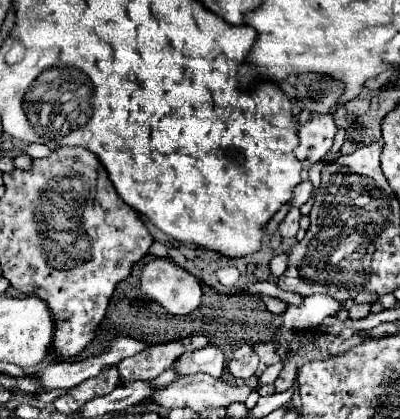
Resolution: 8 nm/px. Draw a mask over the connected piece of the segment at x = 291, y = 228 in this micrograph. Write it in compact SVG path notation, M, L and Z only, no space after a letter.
M291 209L287 213L287 217L283 219L283 223L279 225L279 233L281 233L283 239L293 239L297 235L297 231L299 231L299 219L301 219L299 209Z

